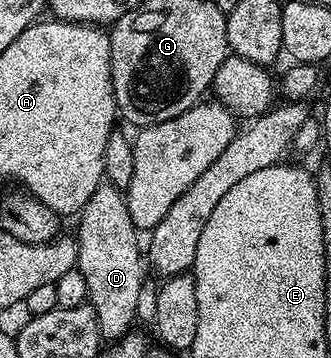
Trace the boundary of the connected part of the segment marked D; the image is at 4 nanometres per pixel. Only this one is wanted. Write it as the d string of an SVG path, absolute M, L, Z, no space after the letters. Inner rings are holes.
M108 182L101 183L95 194L87 198L79 219L75 231L77 268L87 282L87 302L95 310L95 318L99 318L102 341L116 342L131 330L137 320L139 290L147 280L143 252L137 249L139 230L131 218L124 191Z

